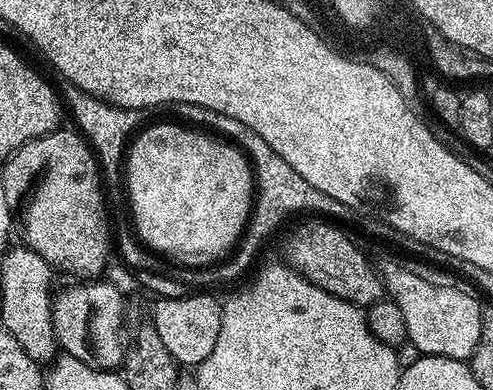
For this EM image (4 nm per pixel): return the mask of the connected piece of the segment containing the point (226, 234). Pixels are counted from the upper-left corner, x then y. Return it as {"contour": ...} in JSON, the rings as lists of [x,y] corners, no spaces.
{"contour":[[[160,122],[142,128],[133,137],[124,158],[130,208],[134,226],[141,233],[141,243],[147,249],[196,266],[192,268],[204,268],[206,264],[213,262],[210,264],[213,265],[227,257],[243,235],[254,204],[254,171],[239,147],[199,129],[178,124]]]}

